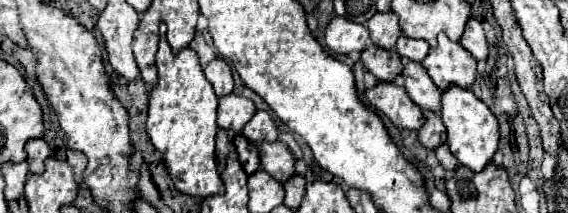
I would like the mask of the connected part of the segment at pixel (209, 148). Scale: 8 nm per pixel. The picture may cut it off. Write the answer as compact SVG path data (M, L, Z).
M165 24L159 26L159 38L159 50L155 56L159 80L149 94L147 136L155 150L163 154L163 162L173 178L173 184L181 192L191 196L219 194L223 192L223 182L215 164L215 134L219 130L217 96L233 92L233 72L221 58L211 60L203 70L195 50L181 48L179 52L173 52L165 38Z

